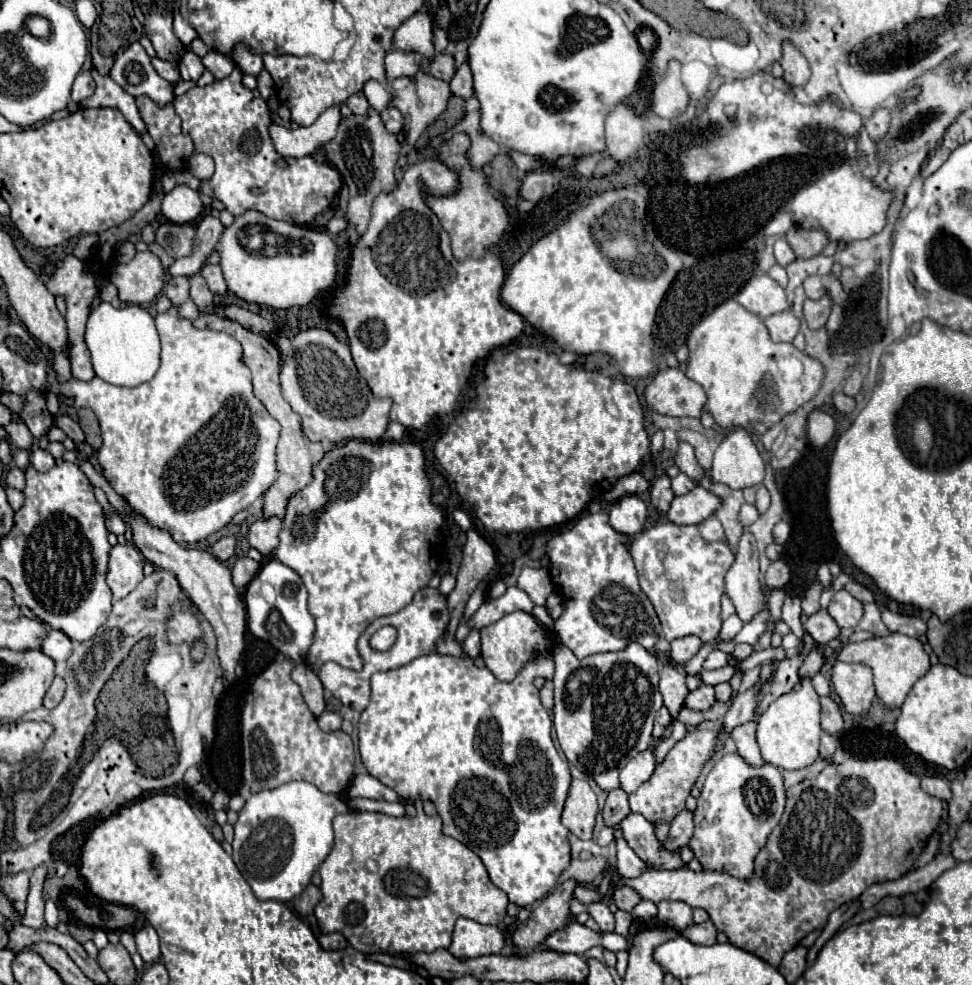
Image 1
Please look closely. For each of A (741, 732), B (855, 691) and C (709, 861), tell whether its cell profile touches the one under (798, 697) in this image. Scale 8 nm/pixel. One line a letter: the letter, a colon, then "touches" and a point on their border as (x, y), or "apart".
A: touches (757, 742)
B: apart
C: touches (772, 765)

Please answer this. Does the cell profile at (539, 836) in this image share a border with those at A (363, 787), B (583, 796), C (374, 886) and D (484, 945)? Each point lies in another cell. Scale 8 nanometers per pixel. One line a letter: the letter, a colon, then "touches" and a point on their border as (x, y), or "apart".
A: touches (385, 784)
B: touches (562, 811)
C: touches (477, 855)
D: apart

